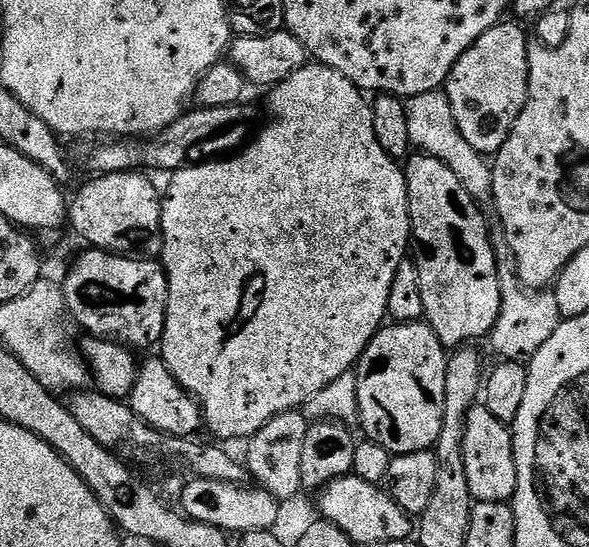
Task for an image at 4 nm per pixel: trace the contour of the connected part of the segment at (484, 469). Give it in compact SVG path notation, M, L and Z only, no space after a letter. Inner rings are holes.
M481 403L474 405L465 419L463 463L467 467L467 487L474 502L512 502L517 490L513 434L506 422L495 419L495 415L491 415L491 411L487 411Z

